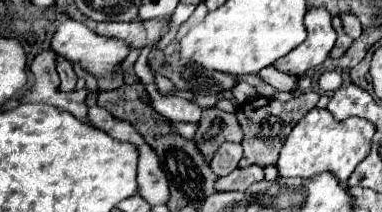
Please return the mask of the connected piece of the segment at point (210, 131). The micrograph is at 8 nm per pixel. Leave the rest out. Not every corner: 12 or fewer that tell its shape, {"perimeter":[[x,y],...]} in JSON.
{"perimeter":[[203,109],[195,143],[207,161],[217,147],[243,133],[235,115]]}

